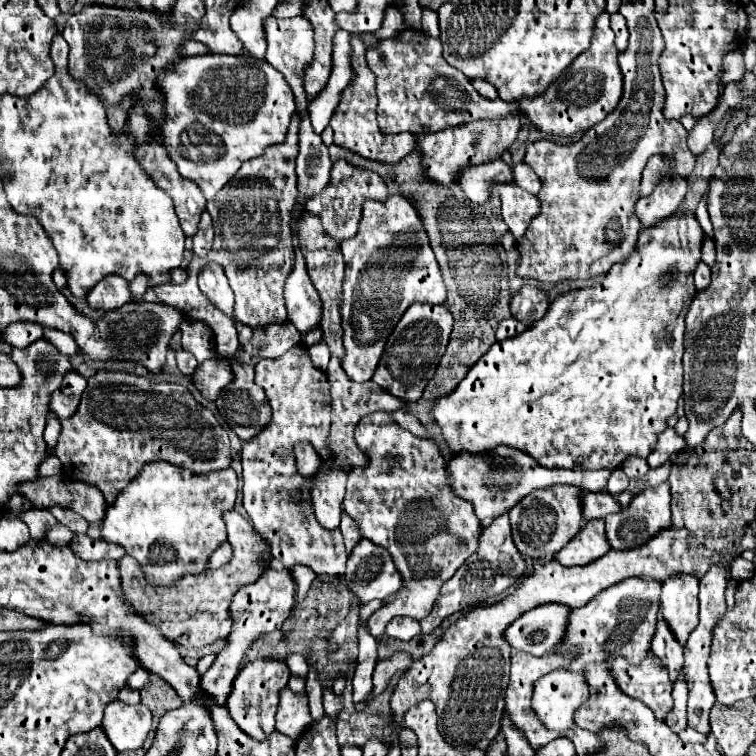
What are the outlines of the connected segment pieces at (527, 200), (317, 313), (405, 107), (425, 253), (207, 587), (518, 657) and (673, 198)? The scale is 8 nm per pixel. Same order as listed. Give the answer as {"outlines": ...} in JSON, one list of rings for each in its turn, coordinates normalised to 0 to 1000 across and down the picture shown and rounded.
{"outlines":[[[[649,243],[647,254],[663,262],[665,291],[676,310],[687,317],[697,307],[700,291],[705,291],[705,286],[710,286],[716,275],[710,259],[673,243]]],[[[393,333],[393,344],[388,352],[388,360],[382,362],[377,373],[377,402],[382,423],[390,429],[390,434],[403,444],[411,437],[422,434],[425,426],[425,394],[417,378],[409,370],[403,344]]],[[[544,37],[528,42],[522,50],[504,53],[499,63],[485,66],[485,85],[499,101],[499,159],[504,175],[544,175],[554,180],[626,159],[663,159],[668,153],[687,153],[694,159],[694,148],[689,148],[684,138],[668,138],[663,130],[639,130],[620,103],[591,85],[583,69],[581,53]]],[[[522,251],[509,267],[483,265],[472,312],[456,317],[451,333],[459,349],[451,399],[456,437],[456,474],[451,484],[464,503],[483,505],[491,503],[507,468],[515,444],[509,439],[522,434],[533,413],[546,399],[586,402],[591,386],[560,291],[549,270],[530,251]]],[[[311,675],[295,677],[295,688],[300,693],[303,717],[308,722],[308,738],[303,746],[274,754],[266,759],[250,759],[242,762],[231,775],[226,778],[202,778],[192,770],[189,757],[184,754],[181,741],[171,741],[171,735],[157,741],[157,757],[160,757],[160,780],[165,783],[165,794],[192,815],[197,825],[202,825],[213,839],[218,839],[224,847],[242,852],[245,857],[269,857],[287,844],[300,844],[306,833],[306,817],[303,817],[303,799],[308,786],[316,775],[332,772],[343,765],[348,751],[340,746],[345,735],[358,741],[353,717],[335,701],[335,696]]],[[[679,862],[679,868],[676,868],[676,899],[673,899],[673,907],[671,907],[671,913],[668,913],[668,939],[676,944],[679,958],[687,960],[687,963],[694,968],[694,974],[697,974],[702,989],[708,989],[708,992],[713,992],[713,987],[721,987],[721,984],[726,984],[729,979],[734,979],[737,971],[734,971],[734,968],[726,968],[726,966],[710,952],[710,947],[708,947],[705,937],[702,937],[705,902],[708,902],[710,897],[716,897],[718,892],[734,886],[734,884],[753,881],[753,876],[755,876],[758,868],[761,868],[761,862],[753,862],[753,865],[721,865],[721,868],[716,868],[716,870],[700,868],[700,865],[694,865],[694,862]]],[[[885,230],[856,262],[843,265],[840,280],[845,294],[858,302],[861,296],[882,291],[898,278],[906,254],[909,254],[909,241],[903,241],[898,230]]]]}

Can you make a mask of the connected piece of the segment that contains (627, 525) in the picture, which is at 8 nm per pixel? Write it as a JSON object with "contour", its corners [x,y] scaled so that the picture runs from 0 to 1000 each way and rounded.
{"contour":[[[878,638],[837,656],[835,667],[829,672],[824,672],[819,680],[806,680],[800,685],[800,704],[803,704],[806,720],[811,720],[808,725],[811,728],[843,725],[843,722],[853,720],[872,701],[885,698],[888,696],[888,672],[885,672],[888,667],[885,664],[888,664],[886,644]]]}

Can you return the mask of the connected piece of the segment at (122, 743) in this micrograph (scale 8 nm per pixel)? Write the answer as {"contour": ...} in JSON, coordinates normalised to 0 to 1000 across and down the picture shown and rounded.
{"contour":[[[147,929],[139,937],[136,958],[144,981],[155,995],[181,992],[189,987],[197,966],[200,966],[202,944],[192,931],[171,934],[163,929]]]}

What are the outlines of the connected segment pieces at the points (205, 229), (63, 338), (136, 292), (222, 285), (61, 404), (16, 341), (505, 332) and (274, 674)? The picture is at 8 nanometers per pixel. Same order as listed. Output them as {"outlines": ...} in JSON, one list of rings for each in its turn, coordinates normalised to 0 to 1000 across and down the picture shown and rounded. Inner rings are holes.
{"outlines":[[[[269,280],[266,283],[266,294],[263,294],[263,304],[261,310],[255,312],[255,333],[261,339],[271,339],[276,331],[279,331],[279,323],[282,323],[282,299],[279,299],[279,286],[276,280]]],[[[62,434],[60,437],[60,450],[65,450],[75,460],[75,466],[81,466],[83,471],[97,471],[102,466],[102,455],[99,455],[99,450],[97,450],[94,442]]],[[[179,365],[179,370],[176,370],[173,378],[171,378],[176,397],[184,397],[184,394],[189,392],[189,386],[194,384],[194,373],[197,373],[194,365]]],[[[274,349],[263,362],[266,386],[298,415],[308,415],[308,384],[290,349]]],[[[91,489],[86,495],[86,500],[83,500],[81,513],[73,516],[70,524],[67,524],[67,534],[65,534],[67,545],[78,556],[97,550],[97,545],[104,537],[104,529],[107,529],[107,521],[110,521],[112,513],[115,513],[115,503],[104,492]]],[[[46,426],[12,429],[12,434],[7,434],[7,439],[4,439],[4,447],[20,460],[36,460],[38,455],[44,455],[44,450],[57,447],[57,434],[49,431]]],[[[668,421],[668,423],[663,423],[663,429],[660,429],[660,434],[657,434],[657,450],[663,452],[663,450],[668,450],[668,447],[679,447],[679,444],[694,439],[694,437],[697,437],[694,429],[689,429],[687,423]]],[[[385,865],[380,870],[380,878],[374,873],[361,873],[361,870],[343,870],[329,878],[316,889],[316,894],[308,902],[308,913],[300,923],[300,937],[311,958],[335,979],[353,979],[353,974],[364,966],[364,942],[369,937],[369,915],[372,910],[380,907],[384,888],[388,894],[398,894],[406,899],[409,881],[403,876],[401,865]],[[382,881],[382,884],[380,884]]]]}

